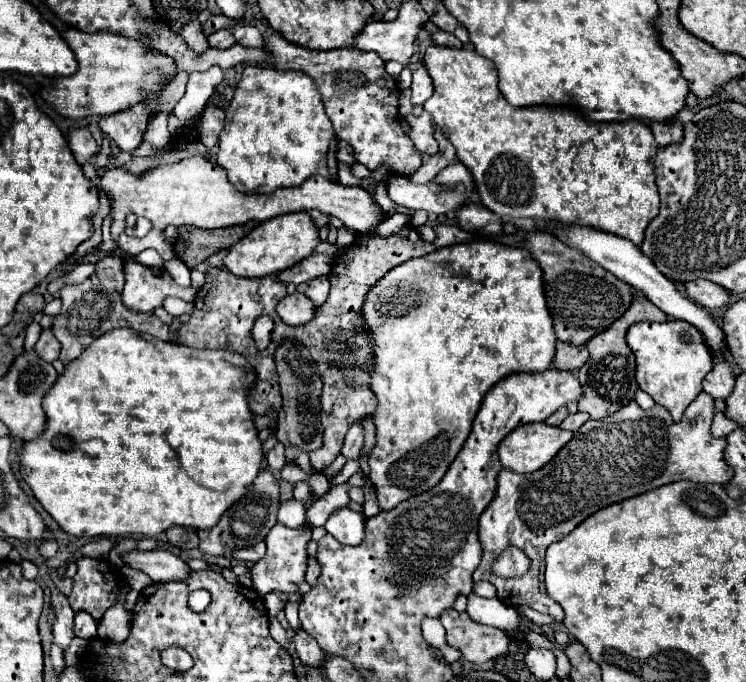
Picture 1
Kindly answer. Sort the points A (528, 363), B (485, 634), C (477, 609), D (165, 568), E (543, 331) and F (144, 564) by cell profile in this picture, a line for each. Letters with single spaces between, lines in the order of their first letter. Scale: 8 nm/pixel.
A E
B
C
D F

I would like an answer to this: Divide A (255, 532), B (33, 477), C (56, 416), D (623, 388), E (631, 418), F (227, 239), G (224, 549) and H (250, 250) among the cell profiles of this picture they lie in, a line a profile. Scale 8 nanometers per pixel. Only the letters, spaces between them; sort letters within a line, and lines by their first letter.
A G
B C
D
E
F
H

